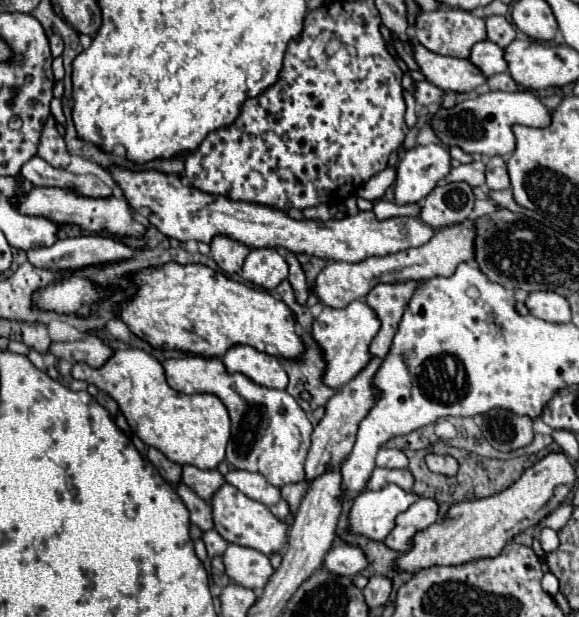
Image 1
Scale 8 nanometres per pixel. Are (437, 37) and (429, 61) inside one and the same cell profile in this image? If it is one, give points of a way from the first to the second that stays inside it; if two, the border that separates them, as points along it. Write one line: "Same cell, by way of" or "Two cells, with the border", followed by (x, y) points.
Two cells, with the border (414, 41), (419, 42), (419, 44), (422, 44), (427, 50), (435, 52), (435, 54), (469, 59)

